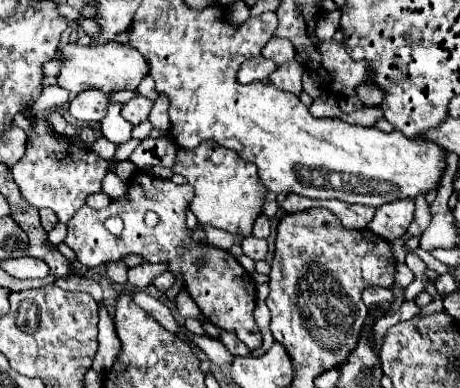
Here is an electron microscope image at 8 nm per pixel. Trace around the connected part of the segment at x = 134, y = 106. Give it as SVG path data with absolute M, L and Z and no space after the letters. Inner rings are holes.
M137 95L135 99L131 99L129 103L123 105L123 117L127 121L131 121L133 125L139 125L139 123L143 123L149 117L151 107L153 107L151 99L147 99L143 95Z

